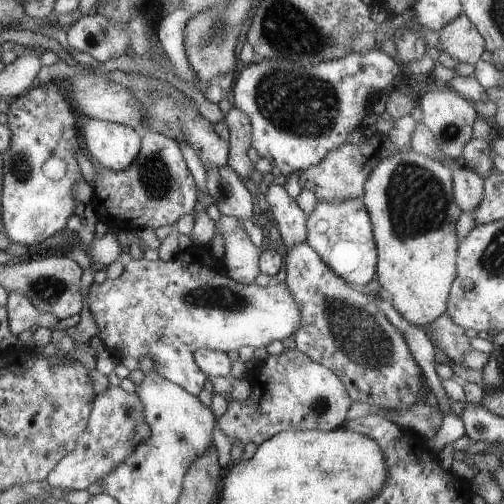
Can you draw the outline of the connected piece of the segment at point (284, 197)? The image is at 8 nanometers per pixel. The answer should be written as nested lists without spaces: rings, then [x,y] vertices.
[[[274,182],[262,190],[268,204],[269,220],[277,226],[285,248],[304,243],[307,216],[302,209],[303,201],[290,197],[283,186]]]

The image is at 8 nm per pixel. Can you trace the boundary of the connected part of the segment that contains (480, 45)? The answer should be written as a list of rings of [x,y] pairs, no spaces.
[[[462,14],[443,26],[440,34],[440,50],[451,54],[460,62],[474,64],[484,54],[485,40],[470,19]]]

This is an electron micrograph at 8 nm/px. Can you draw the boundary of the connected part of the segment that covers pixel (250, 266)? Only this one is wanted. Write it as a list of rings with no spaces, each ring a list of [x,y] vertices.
[[[222,216],[215,222],[215,236],[220,234],[225,242],[225,255],[221,260],[223,271],[234,282],[251,285],[259,271],[260,248],[250,241],[242,222],[232,216]]]

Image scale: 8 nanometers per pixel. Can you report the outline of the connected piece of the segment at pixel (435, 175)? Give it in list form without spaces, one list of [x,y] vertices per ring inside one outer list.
[[[396,152],[380,159],[368,175],[362,196],[368,212],[375,245],[377,263],[375,279],[391,296],[392,306],[413,325],[426,327],[446,313],[451,282],[456,278],[456,222],[463,213],[454,202],[452,170],[444,163],[423,154]]]

